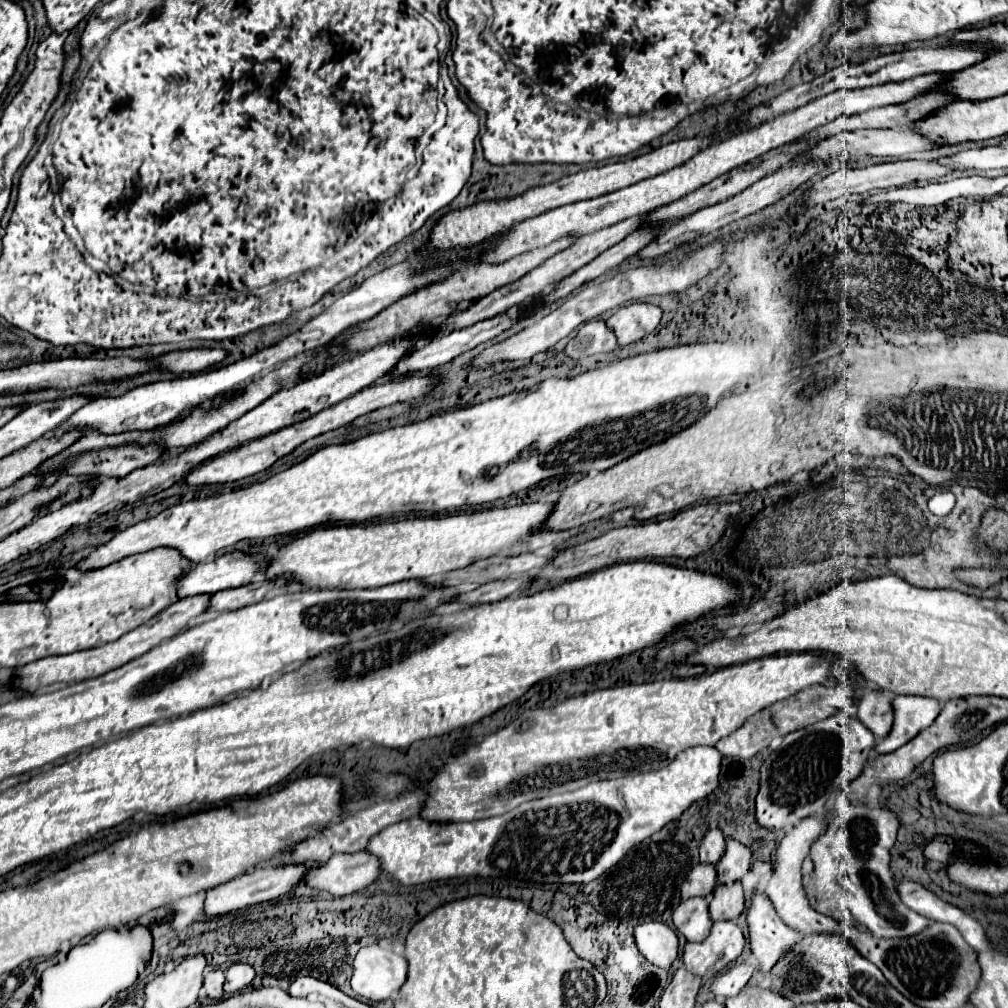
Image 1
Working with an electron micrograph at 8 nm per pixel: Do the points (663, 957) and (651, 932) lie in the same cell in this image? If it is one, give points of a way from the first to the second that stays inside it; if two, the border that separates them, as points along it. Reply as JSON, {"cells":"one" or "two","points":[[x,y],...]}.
{"cells":"one","points":[[658,944]]}

